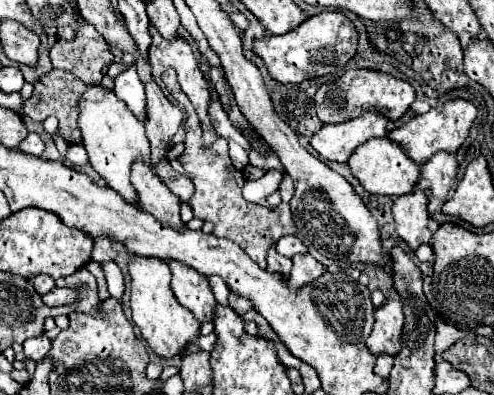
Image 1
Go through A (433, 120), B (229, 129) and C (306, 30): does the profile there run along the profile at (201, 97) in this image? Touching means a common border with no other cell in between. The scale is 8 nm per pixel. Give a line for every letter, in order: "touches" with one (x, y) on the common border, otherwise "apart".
A: apart
B: touches (208, 113)
C: apart

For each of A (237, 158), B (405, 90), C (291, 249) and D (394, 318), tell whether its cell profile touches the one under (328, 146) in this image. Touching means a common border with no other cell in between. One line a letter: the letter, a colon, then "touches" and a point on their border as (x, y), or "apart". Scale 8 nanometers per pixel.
A: apart
B: touches (357, 116)
C: apart
D: apart

